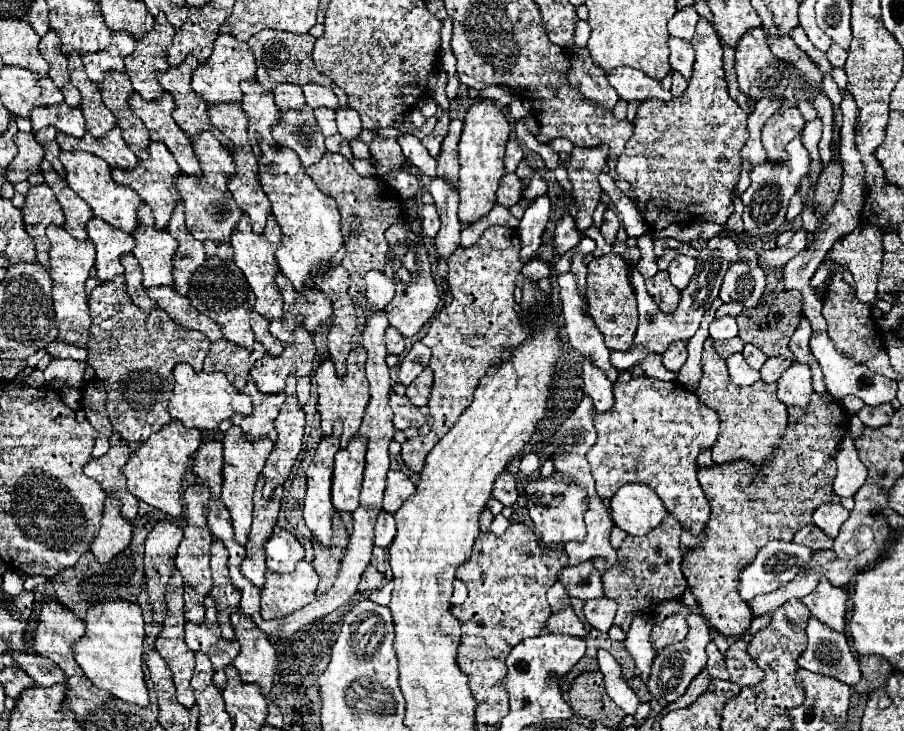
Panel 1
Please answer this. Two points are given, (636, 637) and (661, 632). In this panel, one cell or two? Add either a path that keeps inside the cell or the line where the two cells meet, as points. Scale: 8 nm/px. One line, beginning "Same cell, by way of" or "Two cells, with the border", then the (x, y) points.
Two cells, with the border (653, 623), (650, 637), (652, 642), (652, 649), (655, 652), (657, 652)

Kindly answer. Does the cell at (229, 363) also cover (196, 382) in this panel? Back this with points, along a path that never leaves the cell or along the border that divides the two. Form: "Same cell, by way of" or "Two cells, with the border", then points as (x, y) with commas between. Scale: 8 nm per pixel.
Two cells, with the border (203, 370), (206, 373), (224, 372), (226, 374), (226, 377), (228, 378), (228, 381), (230, 381), (230, 383), (238, 391), (243, 392)

